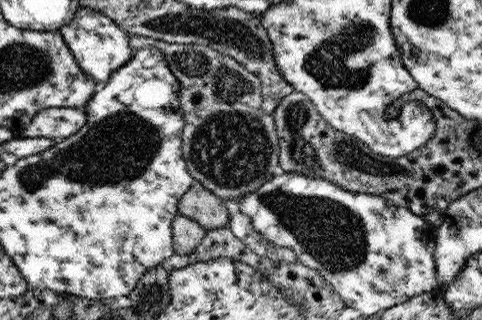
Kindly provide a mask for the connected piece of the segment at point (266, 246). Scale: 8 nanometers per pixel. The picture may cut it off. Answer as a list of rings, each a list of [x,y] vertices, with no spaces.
[[[243,212],[231,213],[231,225],[229,230],[233,231],[234,237],[243,242],[247,247],[251,248],[257,255],[266,257],[270,260],[284,261],[291,263],[297,260],[296,253],[289,248],[280,248],[271,245],[269,241],[263,238],[261,233],[257,233],[251,218]]]

